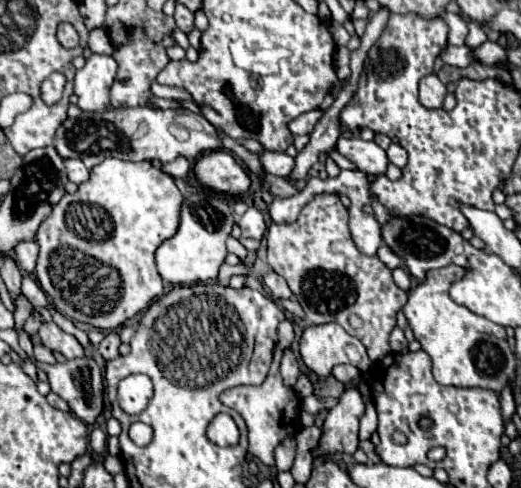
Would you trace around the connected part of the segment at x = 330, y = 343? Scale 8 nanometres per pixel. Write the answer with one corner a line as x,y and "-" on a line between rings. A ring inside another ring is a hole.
324,323
324,325
312,325
312,327
306,327
304,333
302,333
302,339
300,339
300,355
302,355
302,361
304,365
316,373
318,377
326,379
332,375
332,369
334,365
338,363
350,363
354,367
358,367
360,371
368,371
370,369
370,357
366,353
366,347
362,345
360,339
348,335
338,323

